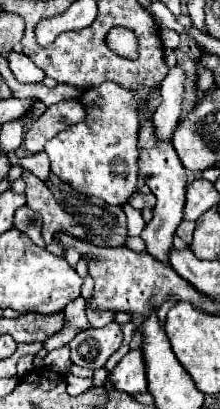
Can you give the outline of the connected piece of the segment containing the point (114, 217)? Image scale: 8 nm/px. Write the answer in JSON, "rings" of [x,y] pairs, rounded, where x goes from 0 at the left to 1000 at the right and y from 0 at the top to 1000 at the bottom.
{"rings":[[[241,418],[223,423],[223,438],[205,443],[205,452],[232,462],[232,472],[250,477],[259,496],[314,521],[332,526],[332,535],[386,560],[395,584],[441,599],[441,604],[550,604],[568,599],[577,584],[577,540],[568,540],[568,521],[559,506],[523,506],[523,501],[477,501],[477,491],[441,487],[441,482],[368,482],[350,467],[332,467],[332,457],[314,447],[286,447],[259,428],[241,428]]]}

